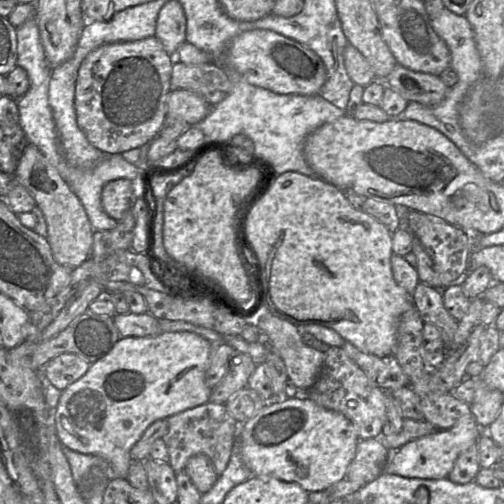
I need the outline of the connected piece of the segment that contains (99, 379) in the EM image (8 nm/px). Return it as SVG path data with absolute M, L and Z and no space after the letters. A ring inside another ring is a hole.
M160 332L154 336L120 337L112 349L90 365L88 371L61 393L53 410L56 432L63 446L103 458L111 476L126 478L133 462L130 451L155 421L209 402L213 388L205 382L213 344L193 332Z

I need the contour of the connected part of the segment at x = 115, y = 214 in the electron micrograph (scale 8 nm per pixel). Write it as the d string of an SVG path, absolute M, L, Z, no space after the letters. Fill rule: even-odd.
M119 178L108 182L102 189L101 202L103 209L118 222L133 204L133 185L134 181Z

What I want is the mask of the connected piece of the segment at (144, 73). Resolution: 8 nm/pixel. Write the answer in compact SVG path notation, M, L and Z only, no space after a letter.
M156 36L130 42L105 44L83 60L76 80L74 106L76 120L88 141L108 154L121 154L140 148L155 139L168 111L168 96L173 89L171 73L175 56L164 49Z

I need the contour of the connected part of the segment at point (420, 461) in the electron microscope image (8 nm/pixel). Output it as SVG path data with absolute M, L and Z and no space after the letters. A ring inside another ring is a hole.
M472 412L462 416L447 430L436 430L431 434L414 439L391 451L383 473L396 474L408 478L442 479L448 477L458 456L473 442L477 441L483 429L477 424Z

